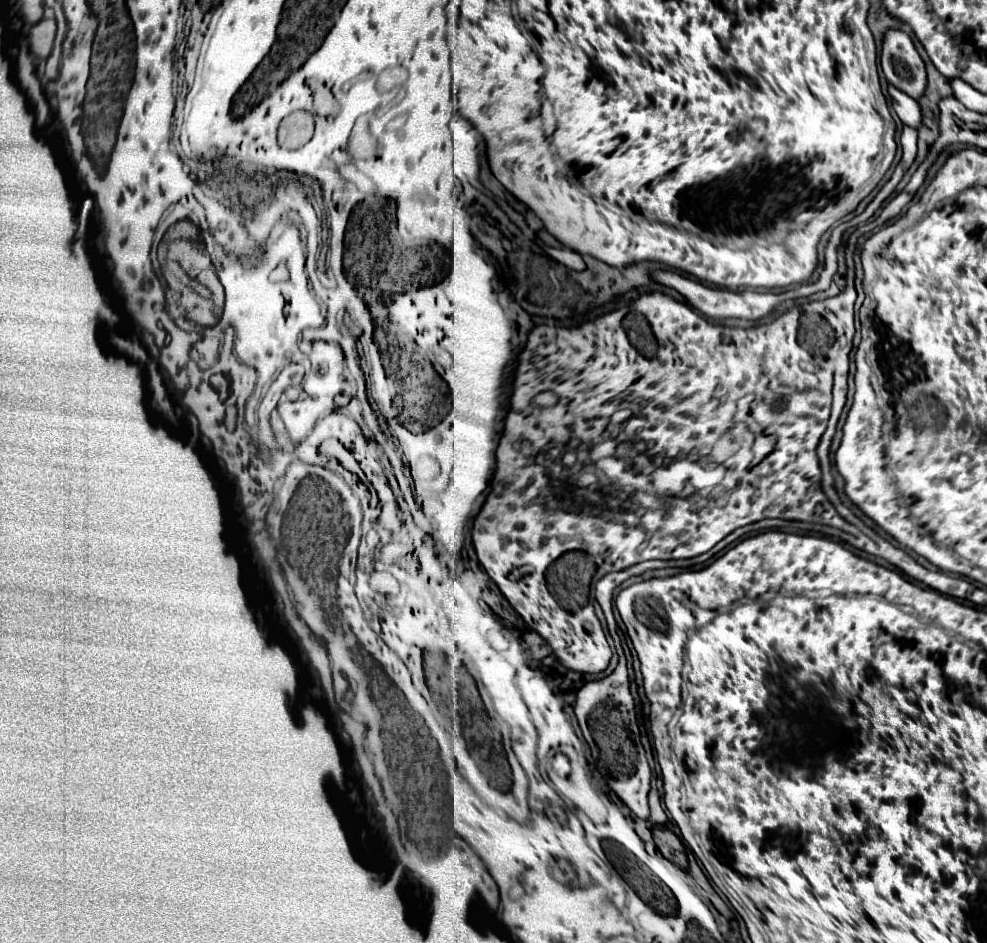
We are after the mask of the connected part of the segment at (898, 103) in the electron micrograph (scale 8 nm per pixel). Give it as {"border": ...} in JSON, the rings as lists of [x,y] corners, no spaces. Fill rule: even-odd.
{"border":[[[889,85],[889,95],[891,95],[893,109],[895,109],[897,117],[905,125],[919,127],[921,125],[921,109],[919,109],[919,103],[913,97],[909,97],[907,93],[903,93],[897,87],[893,87],[893,85]]]}

